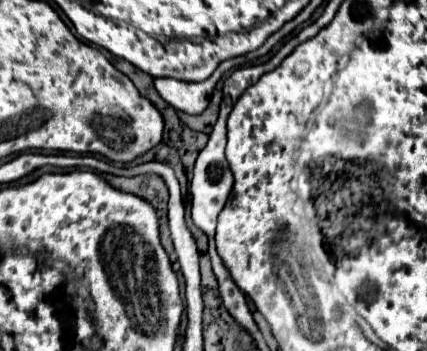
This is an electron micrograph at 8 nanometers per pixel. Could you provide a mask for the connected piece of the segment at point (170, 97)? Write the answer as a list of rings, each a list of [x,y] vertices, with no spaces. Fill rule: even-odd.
[[[240,57],[220,63],[218,69],[212,73],[212,77],[208,77],[202,83],[184,83],[178,79],[154,79],[154,89],[176,111],[196,115],[208,107],[208,97],[212,95],[218,79],[228,69],[234,69],[234,67],[240,67]]]

